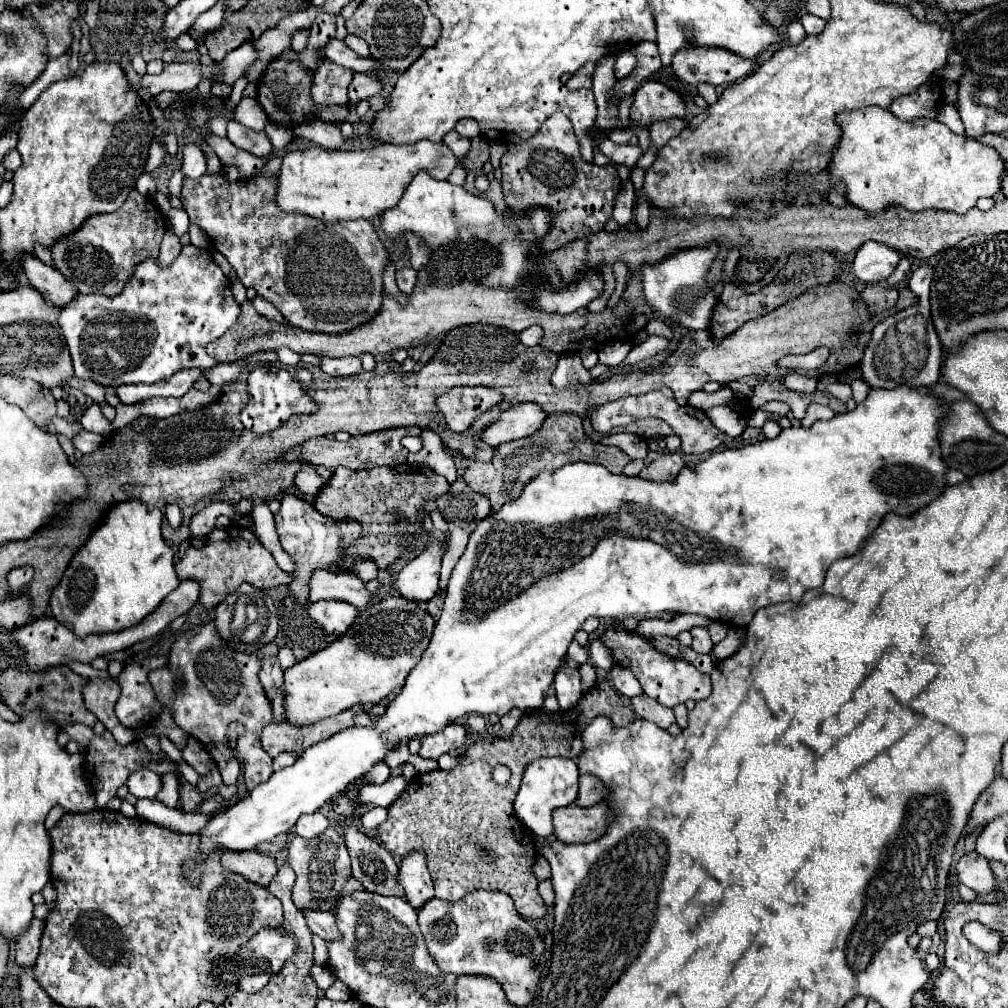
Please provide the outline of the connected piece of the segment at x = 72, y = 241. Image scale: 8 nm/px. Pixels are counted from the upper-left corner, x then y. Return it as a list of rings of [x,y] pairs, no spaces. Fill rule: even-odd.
[[[136,189],[128,195],[124,205],[116,213],[100,213],[90,217],[72,237],[64,237],[52,247],[54,265],[68,281],[76,285],[80,293],[98,293],[106,297],[118,295],[134,267],[146,259],[156,259],[160,241],[166,233],[166,219],[158,211],[156,203]]]

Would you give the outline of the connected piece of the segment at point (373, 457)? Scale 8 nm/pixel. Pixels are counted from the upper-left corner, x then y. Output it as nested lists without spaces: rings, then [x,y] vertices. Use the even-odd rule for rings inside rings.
[[[400,427],[400,429],[386,429],[386,431],[374,431],[368,435],[360,435],[360,437],[350,437],[350,441],[342,443],[336,441],[334,437],[316,437],[316,439],[308,439],[306,443],[302,443],[300,447],[292,447],[286,455],[284,455],[284,463],[294,463],[294,461],[306,461],[314,467],[326,467],[330,471],[338,469],[338,467],[346,467],[350,471],[362,471],[366,469],[366,465],[400,465],[404,463],[408,449],[400,443],[402,437],[406,435],[420,435],[422,429],[420,427]]]

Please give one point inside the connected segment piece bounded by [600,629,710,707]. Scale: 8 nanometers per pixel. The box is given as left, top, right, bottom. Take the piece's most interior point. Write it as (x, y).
(670, 682)

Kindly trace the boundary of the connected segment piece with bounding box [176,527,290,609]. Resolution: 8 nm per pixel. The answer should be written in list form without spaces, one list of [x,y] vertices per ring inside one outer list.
[[[226,527],[214,529],[220,537],[208,537],[202,549],[190,547],[182,561],[176,565],[180,579],[194,579],[200,583],[200,603],[204,609],[212,609],[226,599],[228,593],[234,593],[242,583],[250,583],[258,589],[270,589],[278,585],[288,585],[290,577],[278,569],[274,557],[260,545],[256,535],[246,527]]]

